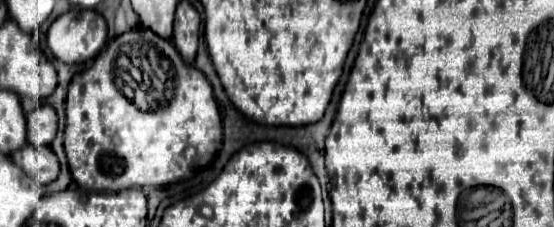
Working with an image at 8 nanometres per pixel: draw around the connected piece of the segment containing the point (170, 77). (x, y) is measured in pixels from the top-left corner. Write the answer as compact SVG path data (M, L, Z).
M134 27L110 41L90 69L76 73L66 97L64 149L74 181L90 191L162 187L204 167L222 145L222 119L206 75L188 65L170 39Z

